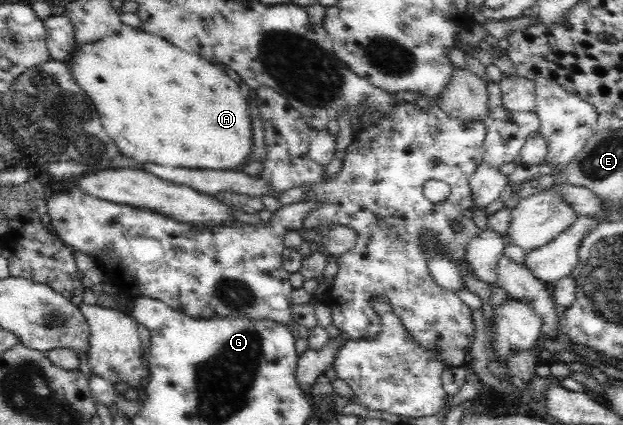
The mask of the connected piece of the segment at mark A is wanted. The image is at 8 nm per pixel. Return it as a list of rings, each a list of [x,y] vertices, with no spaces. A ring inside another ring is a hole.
[[[118,24],[118,29],[113,30],[113,35],[109,35],[109,37],[103,37],[103,39],[91,41],[91,43],[75,43],[73,47],[74,53],[70,55],[67,63],[71,66],[70,72],[74,81],[83,87],[87,97],[93,101],[93,105],[99,113],[99,119],[103,121],[105,133],[111,133],[111,137],[115,137],[115,145],[119,145],[119,151],[125,157],[131,157],[135,161],[147,161],[147,163],[171,165],[171,167],[189,167],[189,169],[237,169],[248,160],[251,145],[253,145],[250,111],[247,109],[245,97],[239,93],[235,78],[229,79],[229,75],[225,75],[225,71],[219,71],[217,67],[213,67],[214,63],[209,62],[201,55],[182,51],[180,47],[173,45],[164,37],[143,31],[141,28],[122,24]]]

